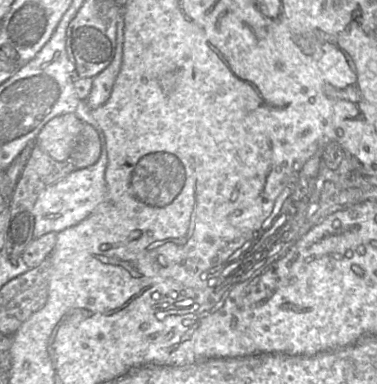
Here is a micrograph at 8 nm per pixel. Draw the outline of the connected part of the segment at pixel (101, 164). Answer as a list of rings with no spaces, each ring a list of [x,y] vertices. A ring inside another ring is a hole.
[[[80,100],[74,113],[82,122],[88,123],[96,129],[101,143],[100,157],[93,165],[71,172],[57,182],[47,186],[39,194],[34,205],[34,239],[49,232],[59,233],[78,224],[87,218],[106,196],[105,172],[108,164],[106,141],[104,133],[93,118],[91,111],[92,109],[86,101]]]

